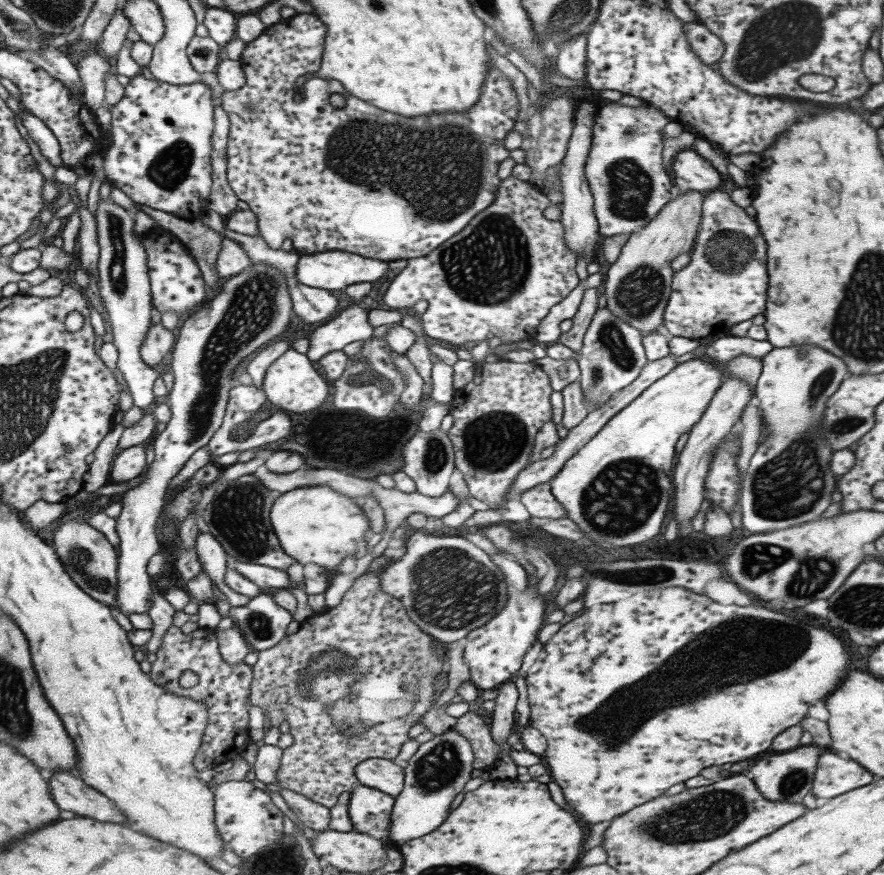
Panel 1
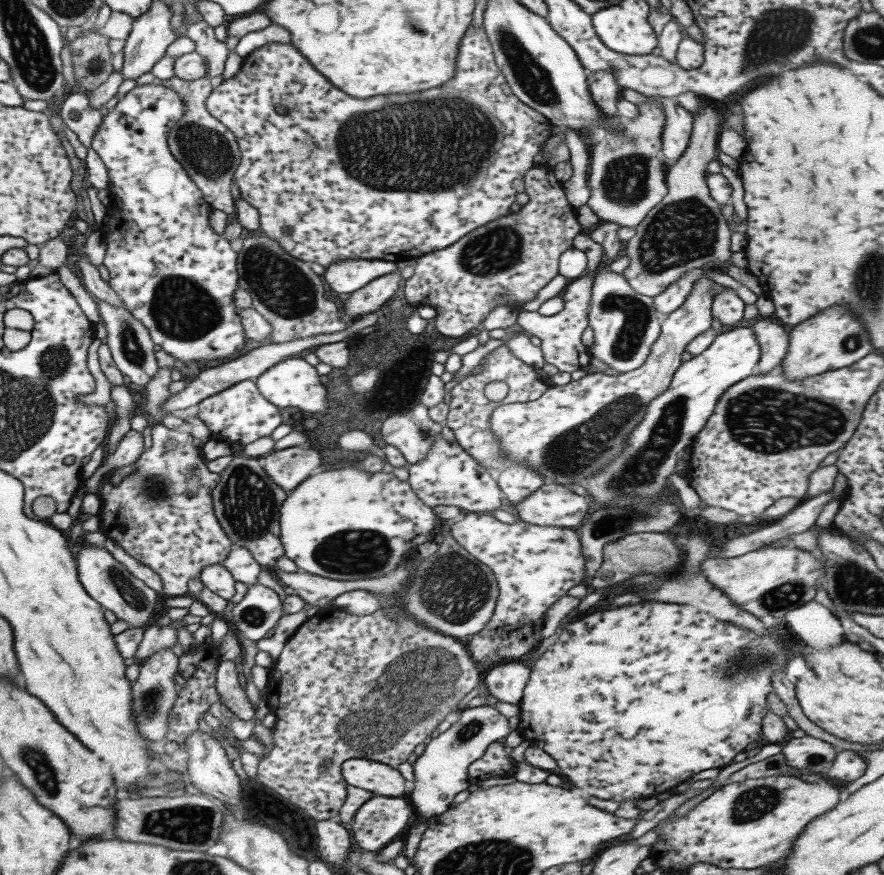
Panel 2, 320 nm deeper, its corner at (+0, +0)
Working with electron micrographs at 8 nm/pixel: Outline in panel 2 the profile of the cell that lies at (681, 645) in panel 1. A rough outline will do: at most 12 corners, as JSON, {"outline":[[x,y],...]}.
{"outline":[[691,605],[590,610],[516,730],[587,796],[763,738],[787,648]]}

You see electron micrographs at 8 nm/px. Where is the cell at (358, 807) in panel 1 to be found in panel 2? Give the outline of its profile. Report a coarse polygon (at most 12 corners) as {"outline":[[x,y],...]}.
{"outline":[[373,794],[347,824],[354,847],[375,853],[413,815],[406,796]]}

